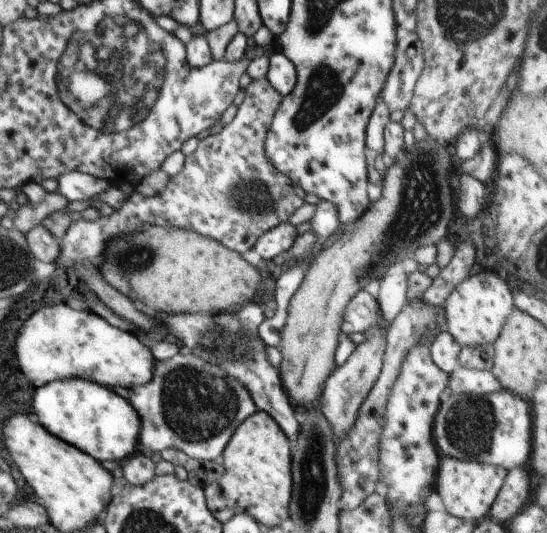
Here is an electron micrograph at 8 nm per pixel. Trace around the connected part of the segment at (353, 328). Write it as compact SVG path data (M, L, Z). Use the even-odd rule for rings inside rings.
M360 290L348 302L343 320L341 321L342 335L350 335L354 332L362 332L380 323L381 307L371 294L366 290Z

